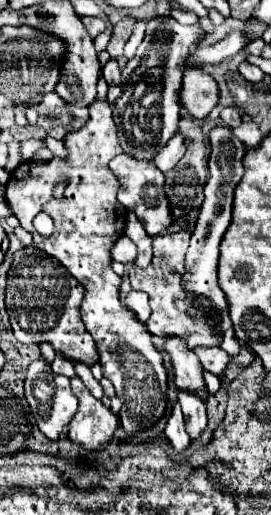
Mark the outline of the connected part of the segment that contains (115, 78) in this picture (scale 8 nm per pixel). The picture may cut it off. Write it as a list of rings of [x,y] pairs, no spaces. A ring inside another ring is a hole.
[[[108,60],[108,64],[104,66],[102,74],[104,74],[104,78],[106,78],[106,82],[108,82],[110,86],[112,86],[112,84],[120,84],[120,66],[118,66],[116,60]]]

